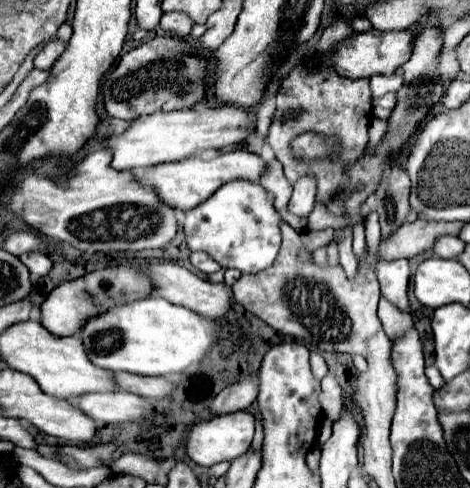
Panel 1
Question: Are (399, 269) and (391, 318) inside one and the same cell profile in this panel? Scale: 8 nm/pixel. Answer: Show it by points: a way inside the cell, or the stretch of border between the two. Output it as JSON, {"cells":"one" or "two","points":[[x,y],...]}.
{"cells":"two","points":[[380,297],[388,299],[389,303],[392,303],[397,309],[399,309],[399,311],[408,312]]}

